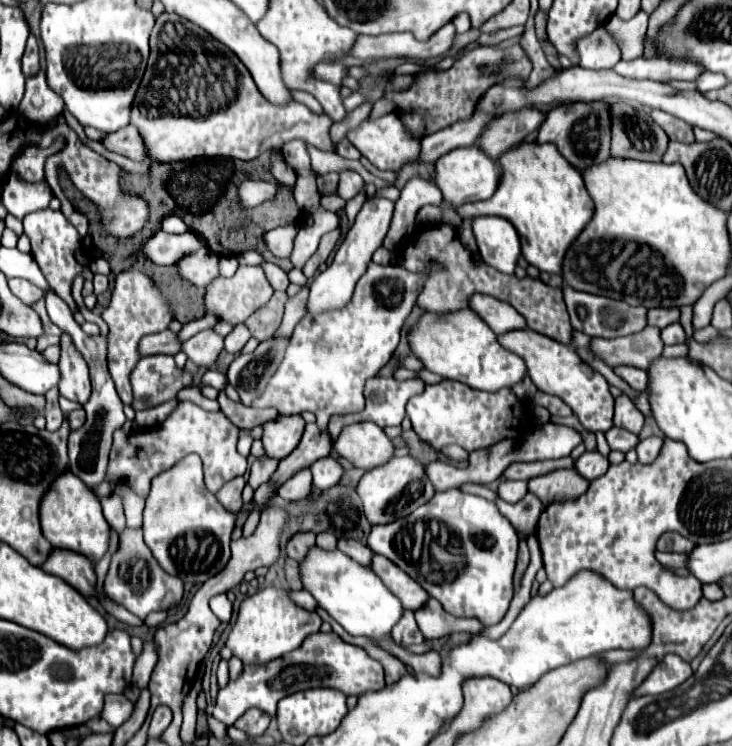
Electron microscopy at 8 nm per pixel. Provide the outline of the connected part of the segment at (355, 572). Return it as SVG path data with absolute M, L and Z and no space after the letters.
M308 549L306 557L300 563L300 579L302 587L312 593L316 603L324 607L352 635L368 635L372 639L382 639L386 633L392 631L404 611L398 597L384 587L380 577L376 577L370 567L348 559L338 549Z

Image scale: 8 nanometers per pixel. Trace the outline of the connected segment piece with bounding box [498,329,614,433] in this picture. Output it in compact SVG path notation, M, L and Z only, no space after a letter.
M514 329L512 333L498 335L498 341L500 341L500 345L504 345L504 349L510 349L518 357L522 357L534 385L540 391L556 395L566 405L570 405L574 415L578 415L580 423L588 431L606 433L612 427L614 397L608 391L608 383L600 373L596 373L596 369L592 369L586 361L582 361L576 351L572 351L568 345L560 345L560 341L552 341L552 337L544 337L542 333L536 333L532 329Z

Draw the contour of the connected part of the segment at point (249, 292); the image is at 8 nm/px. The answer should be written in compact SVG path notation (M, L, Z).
M240 265L234 277L216 277L216 281L210 281L206 287L204 295L204 309L206 313L212 313L220 321L228 321L232 325L244 323L256 309L260 309L268 299L272 297L274 289L266 281L266 275L260 267L250 267L250 265Z

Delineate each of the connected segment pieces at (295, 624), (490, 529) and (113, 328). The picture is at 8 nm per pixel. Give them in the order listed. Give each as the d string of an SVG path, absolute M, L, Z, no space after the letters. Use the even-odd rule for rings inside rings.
M266 587L242 601L236 625L228 635L226 647L244 665L262 665L298 649L308 635L320 631L320 625L322 619L318 617L318 613L306 611L292 603L286 595L286 589Z
M448 489L448 491L442 491L442 493L436 493L428 503L424 503L422 507L418 507L414 513L410 513L408 517L400 519L400 521L394 521L394 523L388 523L388 525L374 525L372 531L370 531L370 537L368 537L368 547L374 551L374 553L380 553L384 557L388 557L390 561L394 561L400 569L404 569L416 583L420 583L428 595L432 595L434 599L438 599L444 609L456 617L474 617L474 619L480 619L482 625L496 625L502 621L502 617L506 615L508 611L508 605L512 601L512 575L514 575L514 565L516 565L516 553L518 553L518 535L514 531L514 527L510 525L510 521L496 509L496 505L492 501L484 501L484 497L476 497L476 495L470 495L470 493L464 493L460 489Z
M130 269L130 271L120 273L114 289L116 291L112 293L112 301L102 313L102 319L110 327L110 333L108 333L108 369L110 369L110 375L114 379L114 385L116 385L120 399L124 401L124 405L128 405L128 403L132 403L130 373L136 367L136 363L140 361L140 355L138 355L140 337L168 329L168 323L174 317L170 313L168 301L160 293L160 289L152 283L152 279L146 273L142 273L138 269Z

